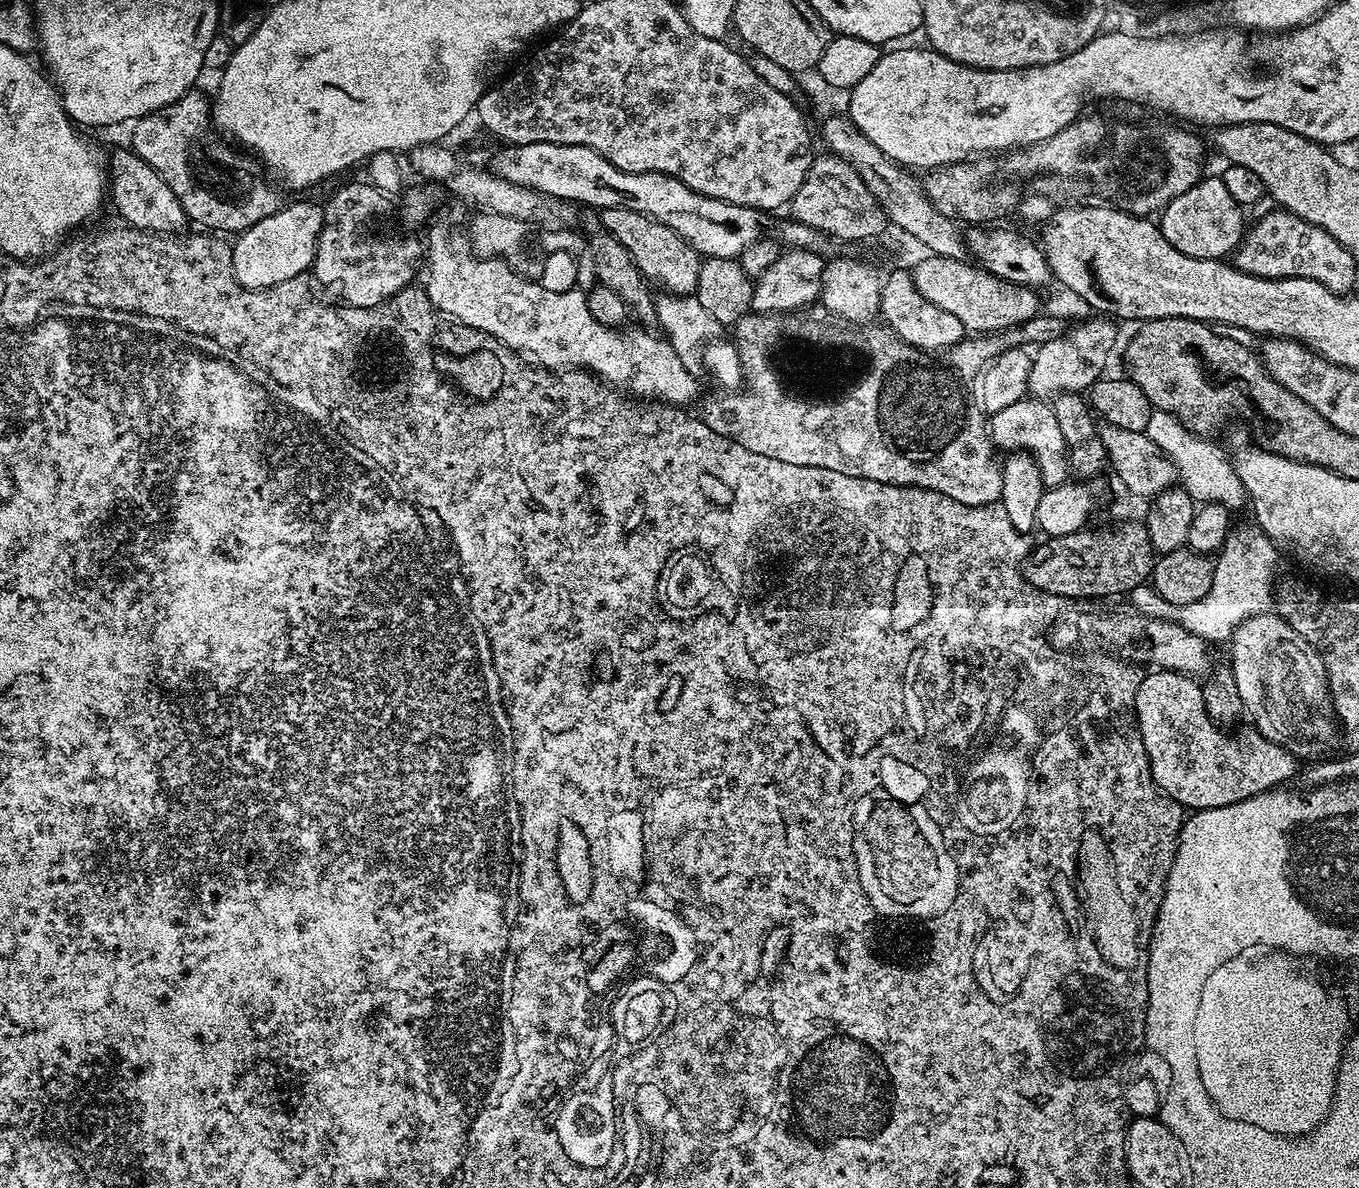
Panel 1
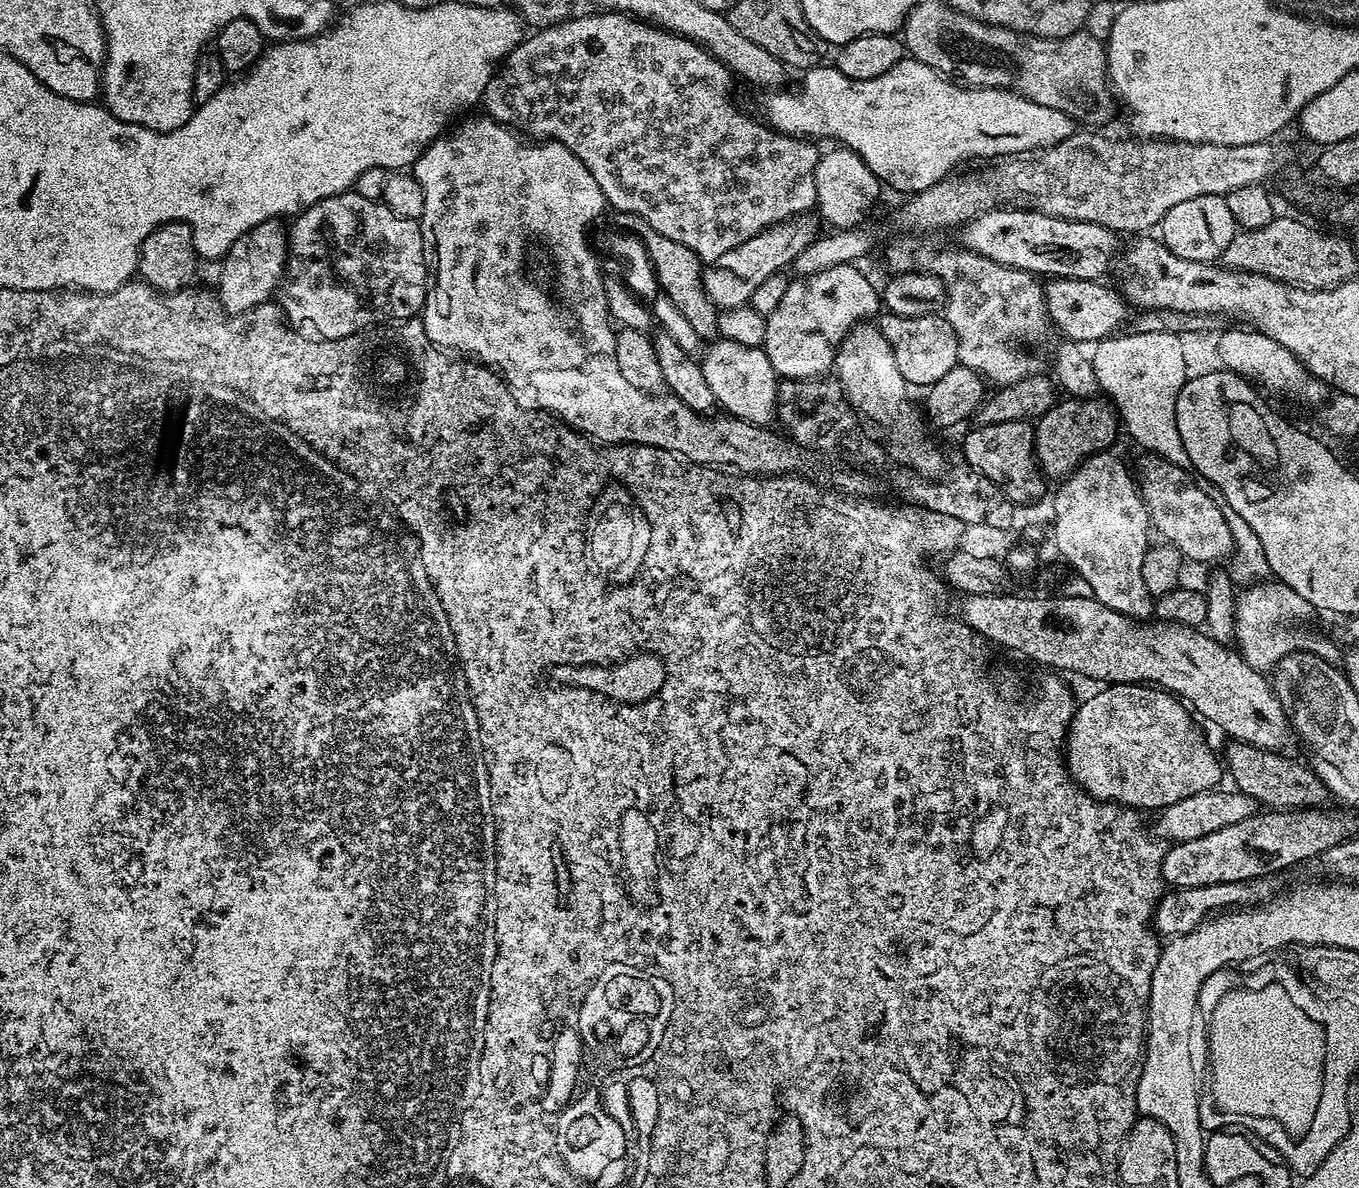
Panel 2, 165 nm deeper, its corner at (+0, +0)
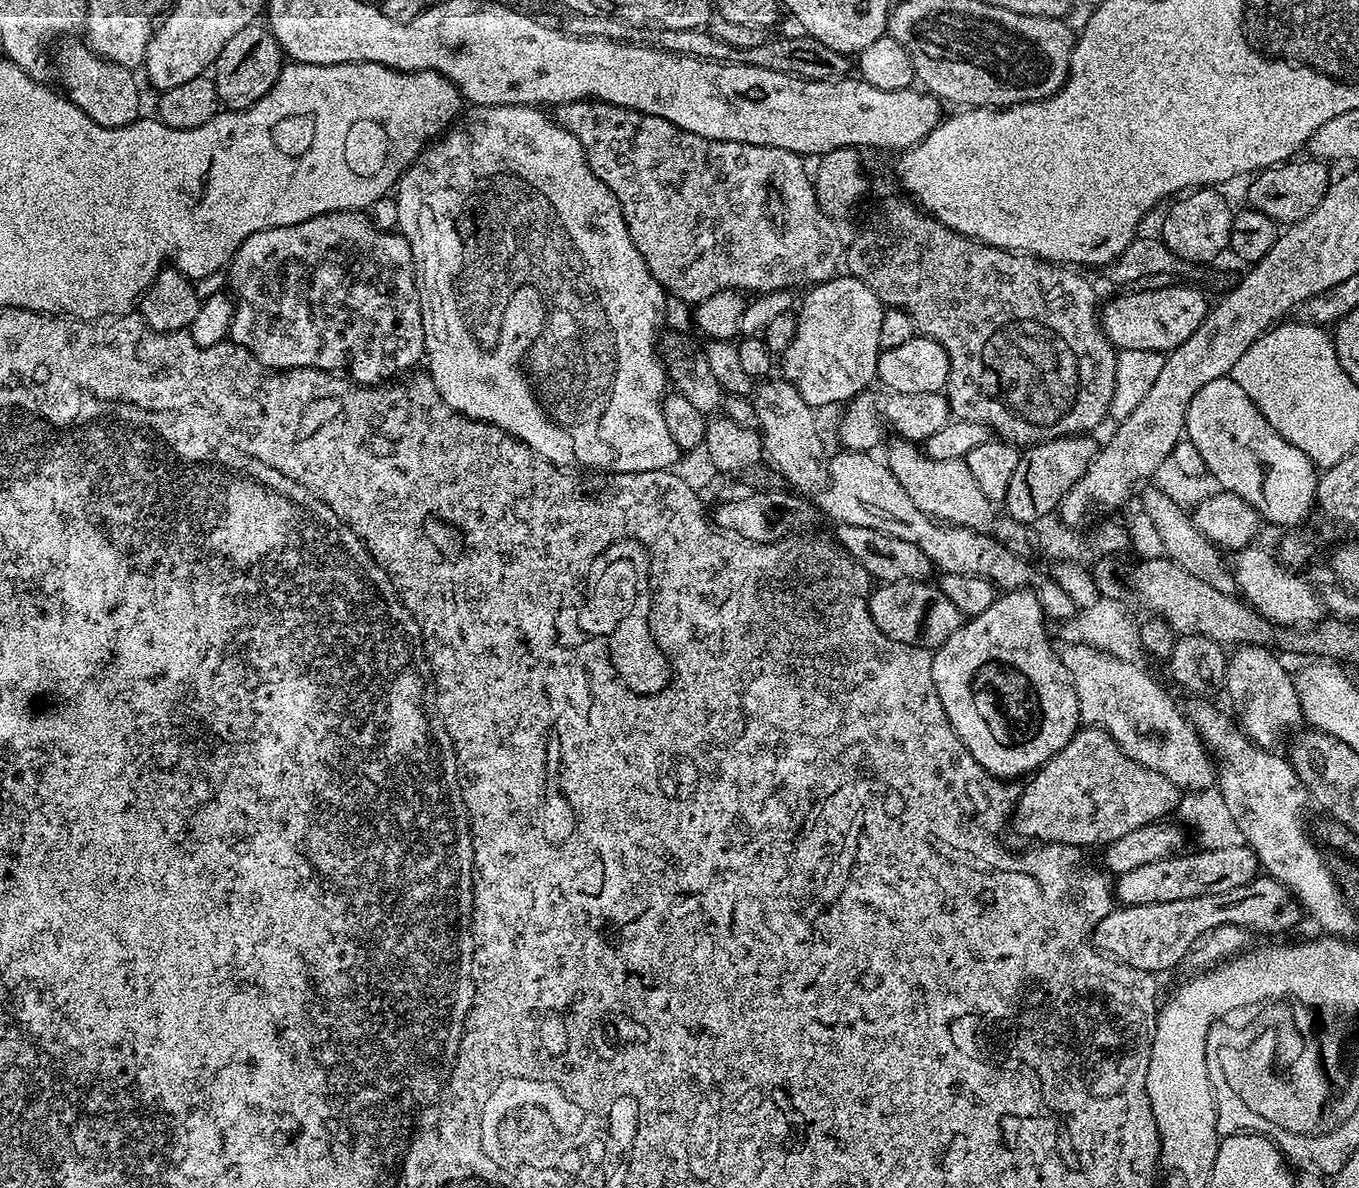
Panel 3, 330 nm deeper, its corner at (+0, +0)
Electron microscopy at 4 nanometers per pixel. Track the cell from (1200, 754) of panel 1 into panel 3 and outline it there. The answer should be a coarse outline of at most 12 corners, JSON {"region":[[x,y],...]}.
{"region":[[1091,726],[1036,769],[1010,828],[1107,846],[1182,789]]}

